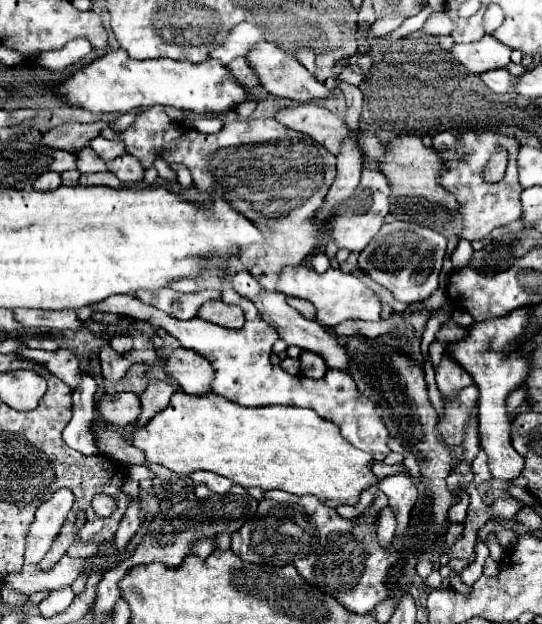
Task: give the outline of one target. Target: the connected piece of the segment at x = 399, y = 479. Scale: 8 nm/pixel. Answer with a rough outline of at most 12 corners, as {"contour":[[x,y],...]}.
{"contour":[[410,472],[382,478],[378,488],[390,498],[402,536],[418,498]]}

